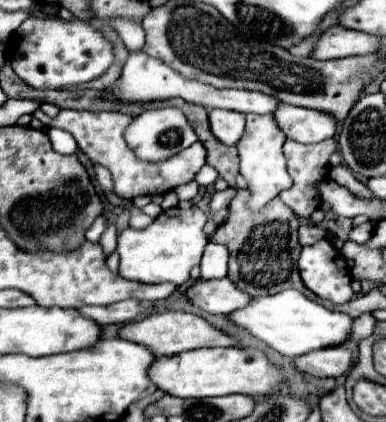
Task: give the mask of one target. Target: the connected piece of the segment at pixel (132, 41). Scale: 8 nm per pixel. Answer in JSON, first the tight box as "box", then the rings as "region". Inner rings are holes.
{"box":[107,18,145,52],"region":[[[113,18],[113,20],[107,20],[107,22],[119,32],[119,36],[123,38],[123,42],[125,42],[125,46],[127,46],[129,52],[143,50],[145,32],[143,32],[141,24],[131,22],[131,20],[123,20],[123,18]]]}

